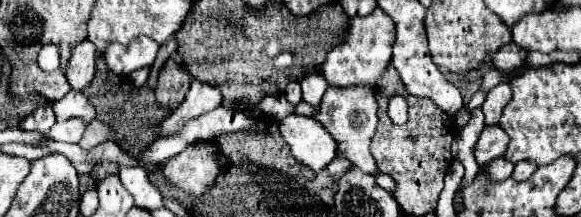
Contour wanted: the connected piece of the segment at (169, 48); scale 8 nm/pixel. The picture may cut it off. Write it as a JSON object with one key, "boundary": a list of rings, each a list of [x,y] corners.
{"boundary":[[[171,37],[171,39],[159,49],[159,55],[157,55],[157,59],[155,59],[153,67],[151,67],[151,75],[149,75],[149,81],[147,81],[151,87],[155,85],[155,79],[157,79],[157,73],[159,73],[159,69],[161,69],[161,65],[163,65],[175,51],[177,51],[177,41],[175,41],[175,37]]]}

